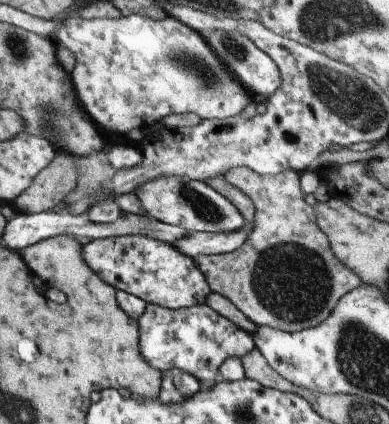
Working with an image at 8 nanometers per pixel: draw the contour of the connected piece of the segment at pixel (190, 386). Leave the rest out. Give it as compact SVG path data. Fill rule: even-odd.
M176 369L167 370L160 378L158 402L161 405L179 403L199 391L199 382L189 374Z

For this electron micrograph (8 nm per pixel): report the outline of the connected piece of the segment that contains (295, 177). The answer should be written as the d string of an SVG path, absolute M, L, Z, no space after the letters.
M231 168L224 180L245 194L254 207L250 232L238 249L217 255L198 255L195 267L201 272L211 293L223 296L246 320L256 327L267 326L285 333L315 327L329 316L335 304L347 292L360 286L359 278L345 269L331 254L325 236L318 230L312 206L308 206L299 191L299 175L285 170L275 175L261 175L249 168Z

